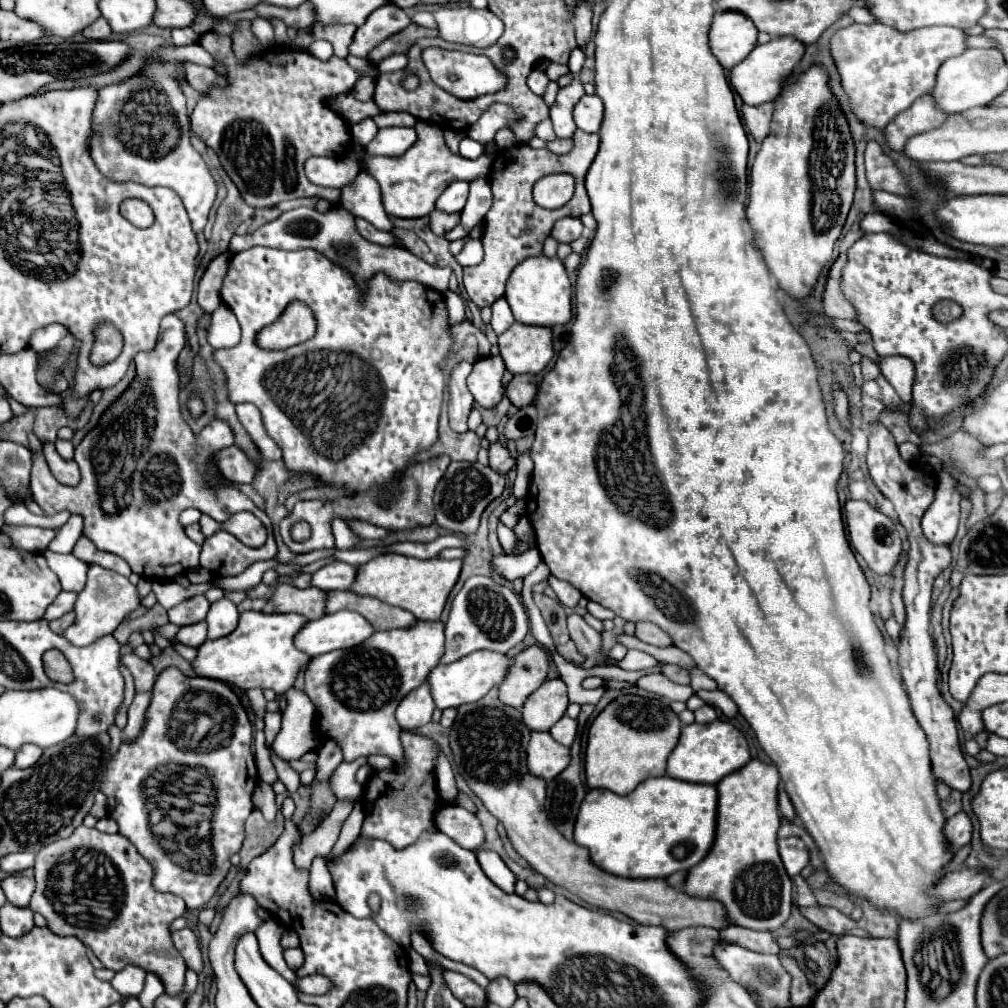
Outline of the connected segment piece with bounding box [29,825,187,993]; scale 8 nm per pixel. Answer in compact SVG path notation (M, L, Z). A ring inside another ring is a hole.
M79 825L71 837L53 841L53 845L47 845L37 853L35 881L37 889L29 907L47 919L47 927L53 933L77 937L83 941L107 969L119 971L133 963L145 971L157 973L163 979L167 993L179 993L183 989L187 967L179 951L173 947L167 925L183 915L185 903L177 895L153 889L153 865L145 861L141 853L137 853L135 845L127 837L121 837L119 833L101 833L95 827Z

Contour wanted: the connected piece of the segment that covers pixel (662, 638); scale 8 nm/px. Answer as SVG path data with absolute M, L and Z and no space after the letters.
M637 623L637 639L645 641L645 643L651 643L651 645L657 645L657 647L667 647L667 645L673 645L671 643L671 637L667 633L663 633L657 625L653 623Z

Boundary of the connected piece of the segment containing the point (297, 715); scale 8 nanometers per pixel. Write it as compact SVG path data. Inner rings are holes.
M287 689L287 707L283 711L283 727L275 737L271 749L285 761L303 757L307 751L317 747L315 741L315 707L305 691Z

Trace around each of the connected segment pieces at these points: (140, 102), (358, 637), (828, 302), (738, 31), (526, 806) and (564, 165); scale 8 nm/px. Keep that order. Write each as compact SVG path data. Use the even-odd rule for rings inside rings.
M199 43L187 47L161 49L165 63L151 63L143 75L127 83L109 85L101 89L93 111L93 135L89 139L89 153L97 169L111 181L135 181L149 187L171 187L183 199L193 231L199 235L207 223L209 209L215 201L217 185L189 139L189 117L185 97L175 79L175 65L183 61L205 63L217 67L217 59Z
M337 611L321 619L305 623L295 635L295 647L309 657L317 657L335 649L349 649L363 643L373 633L365 617L355 611Z
M841 253L829 269L829 275L827 275L827 281L825 281L825 291L823 291L823 309L833 319L837 319L837 317L853 319L855 317L853 305L841 295L839 281L841 281L843 265L845 265L845 255Z
M717 11L709 31L709 45L719 63L731 69L755 49L757 27L737 11Z
M493 687L481 701L457 709L449 743L461 777L483 805L503 823L513 849L551 883L565 887L593 907L619 911L641 925L661 925L669 931L699 925L715 929L725 927L725 909L719 901L689 897L671 889L665 879L623 879L609 875L591 863L585 847L567 841L557 829L553 829L553 823L543 811L545 781L527 771L525 749L529 743L529 729L525 729L519 709L507 707L497 699L497 687Z
M575 131L575 147L567 155L555 155L549 149L533 149L525 143L517 143L509 149L501 149L499 153L495 153L489 179L493 189L493 205L485 215L485 229L481 237L485 257L479 265L463 269L465 291L477 307L493 305L499 297L503 297L505 283L513 267L525 261L527 257L537 257L543 253L543 241L549 237L549 229L557 219L581 217L591 211L591 203L585 189L585 173L591 167L597 151L599 151L599 135ZM549 173L571 173L575 177L575 195L559 211L541 209L539 205L535 205L531 197L531 185L541 175Z

